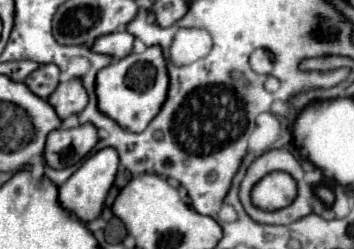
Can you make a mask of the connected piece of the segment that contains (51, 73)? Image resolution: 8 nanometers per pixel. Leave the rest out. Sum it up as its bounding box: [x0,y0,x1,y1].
[24,64,60,98]

